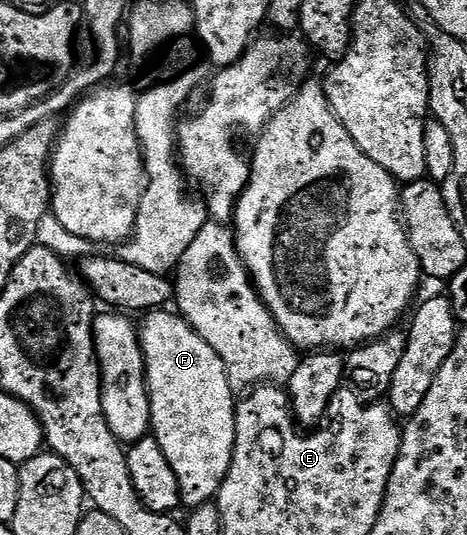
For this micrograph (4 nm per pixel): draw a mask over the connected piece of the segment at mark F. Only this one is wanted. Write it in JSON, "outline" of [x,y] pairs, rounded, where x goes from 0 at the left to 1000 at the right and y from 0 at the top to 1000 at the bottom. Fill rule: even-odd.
{"outline":[[[360,576],[323,581],[310,594],[298,628],[325,772],[321,811],[338,822],[373,890],[381,890],[388,940],[403,950],[430,946],[469,925],[484,882],[493,882],[510,751],[467,658],[407,613],[396,594]]]}

